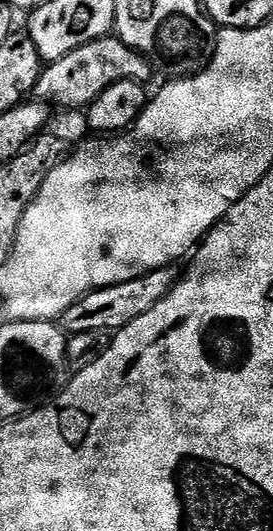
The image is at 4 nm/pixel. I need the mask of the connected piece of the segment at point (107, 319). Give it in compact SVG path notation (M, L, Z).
M176 266L161 267L158 271L152 271L143 277L135 277L126 283L88 291L78 303L71 305L71 309L62 313L59 320L60 326L69 335L91 333L92 331L116 333L122 327L131 325L131 321L135 321L135 317L143 317L143 313L155 309L155 305L159 305L159 301L163 301L163 297L167 297L167 293L171 293L171 289L179 278L177 270Z

